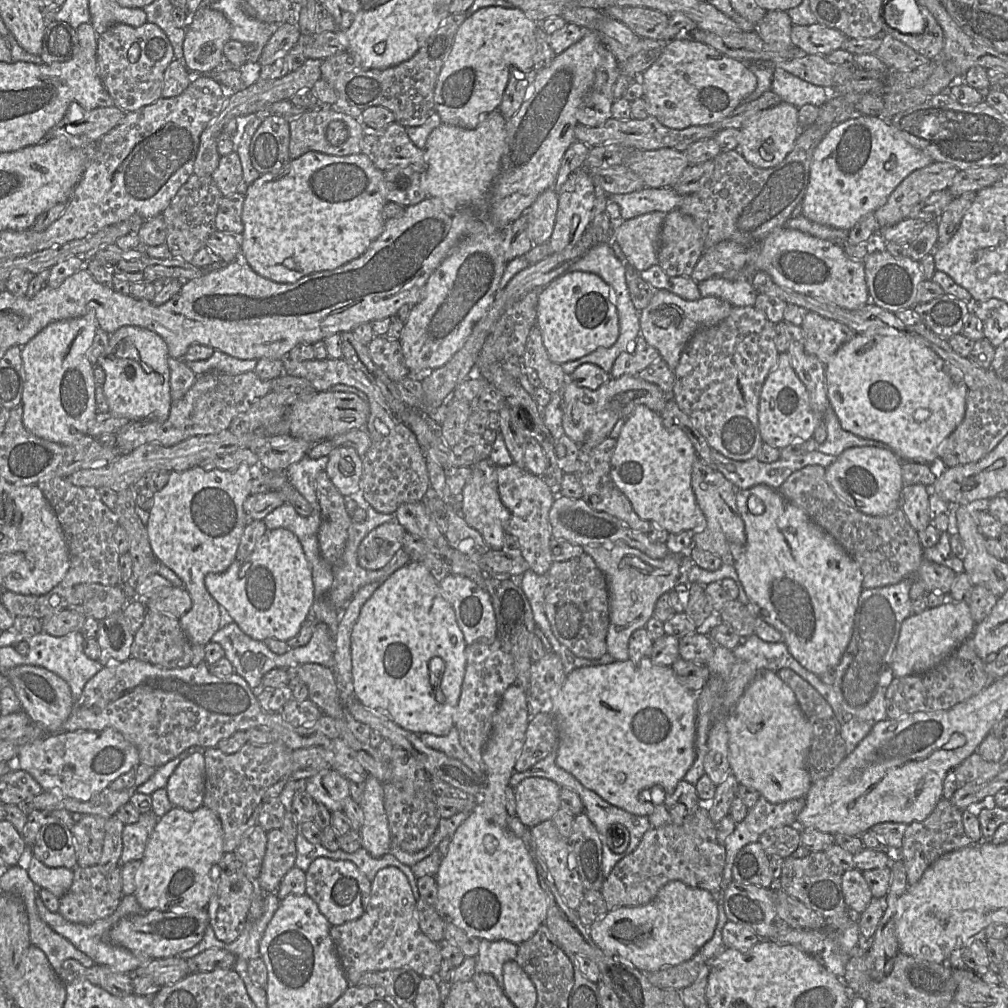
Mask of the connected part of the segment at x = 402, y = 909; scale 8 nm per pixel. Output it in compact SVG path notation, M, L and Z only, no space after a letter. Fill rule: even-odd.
M395 866L384 867L384 868L380 869L377 872L377 874L375 875L375 878L371 882L371 894L370 894L369 902L365 909L364 914L361 917L359 917L358 919L346 922L342 925L337 925L337 926L331 925L330 935L333 940L334 945L335 945L335 948L336 948L338 957L340 959L341 965L343 967L343 970L345 972L345 975L346 975L350 985L353 985L353 986L357 985L360 977L365 972L393 970L393 969L398 969L398 968L402 968L402 967L408 967L408 968L414 970L421 977L437 978L437 973L440 969L440 965L443 960L438 943L432 941L420 929L420 926L419 926L419 923L418 923L418 920L416 917L416 900L414 898L412 889L410 887L410 884L408 882L407 877L405 876L405 874Z

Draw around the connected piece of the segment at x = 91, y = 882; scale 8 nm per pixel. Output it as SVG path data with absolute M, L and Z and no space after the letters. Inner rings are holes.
M97 865L73 869L73 882L69 890L60 898L59 913L68 921L81 924L92 924L107 918L119 906L121 899L114 897L108 889L106 876Z

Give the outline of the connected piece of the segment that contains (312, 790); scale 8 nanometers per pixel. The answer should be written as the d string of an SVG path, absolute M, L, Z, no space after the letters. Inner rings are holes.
M324 769L305 781L305 789L316 803L323 804L330 812L343 811L350 795L349 780L334 769Z

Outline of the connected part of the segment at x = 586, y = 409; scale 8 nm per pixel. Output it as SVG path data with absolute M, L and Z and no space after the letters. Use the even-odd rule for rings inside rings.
M565 374L565 392L563 398L561 398L564 432L578 445L596 446L609 437L618 420L629 416L636 406L646 405L654 412L660 413L669 399L674 398L668 397L659 386L647 382L636 375L622 375L619 378L611 378L598 389L591 390L577 386Z

